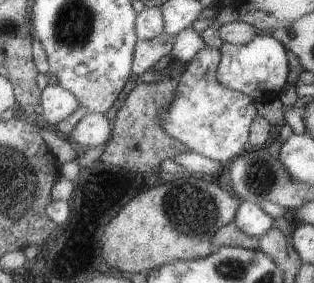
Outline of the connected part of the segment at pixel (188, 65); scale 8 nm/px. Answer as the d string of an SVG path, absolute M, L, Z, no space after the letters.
M205 45L184 64L172 102L158 114L164 132L186 147L222 166L248 147L249 126L255 116L255 102L242 92L224 88L216 80L219 49Z

